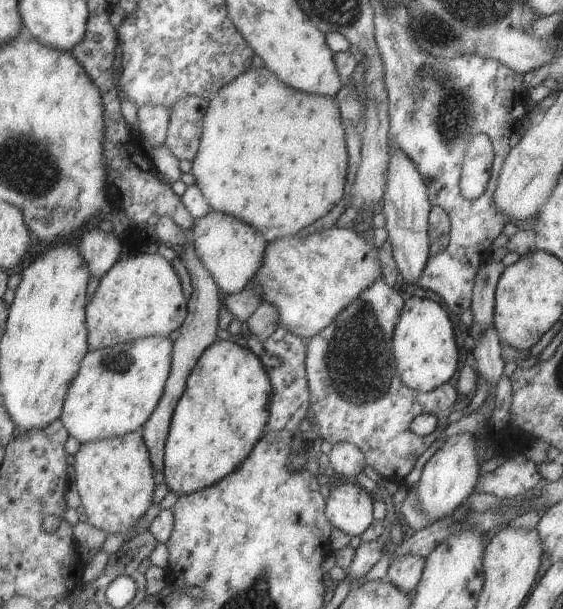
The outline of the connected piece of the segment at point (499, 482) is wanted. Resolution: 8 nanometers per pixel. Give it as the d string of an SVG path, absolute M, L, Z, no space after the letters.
M517 453L501 467L481 474L475 491L491 493L500 499L512 499L525 494L525 491L543 481L537 473L537 464L527 459L527 456Z

